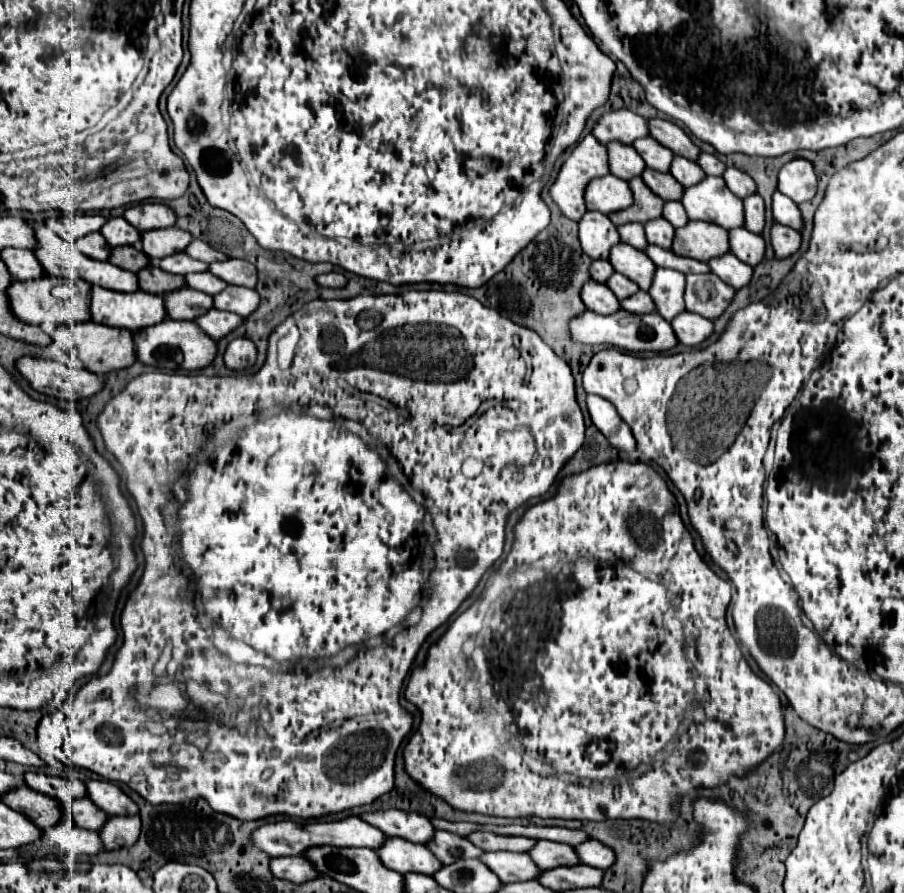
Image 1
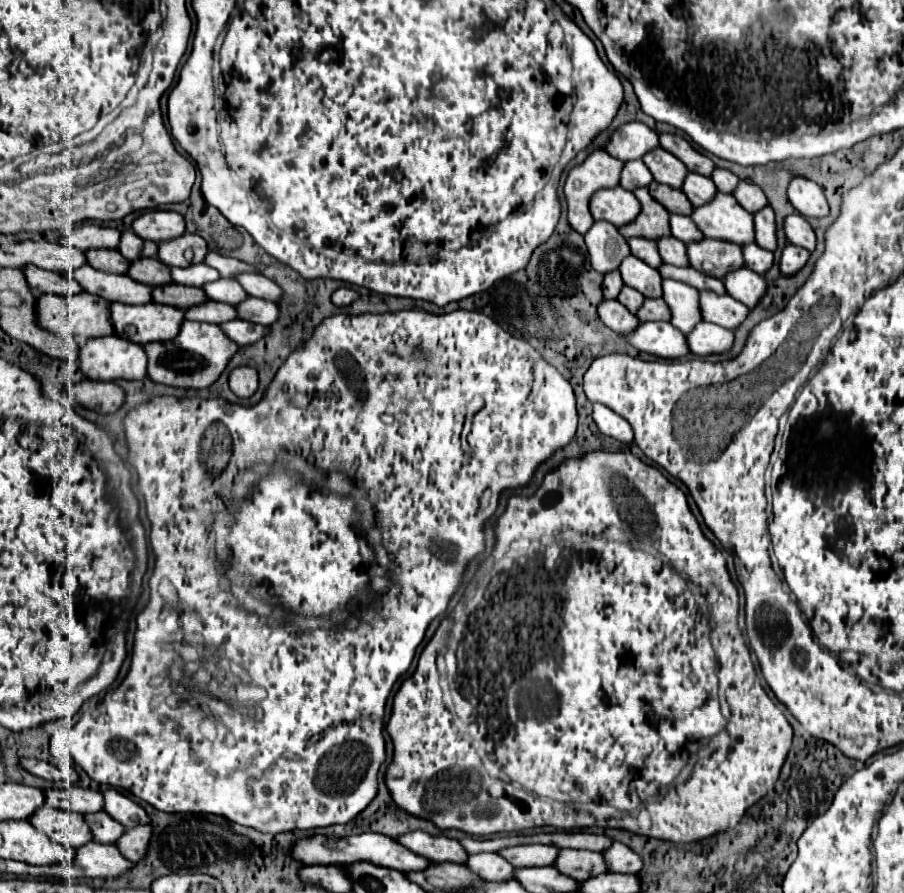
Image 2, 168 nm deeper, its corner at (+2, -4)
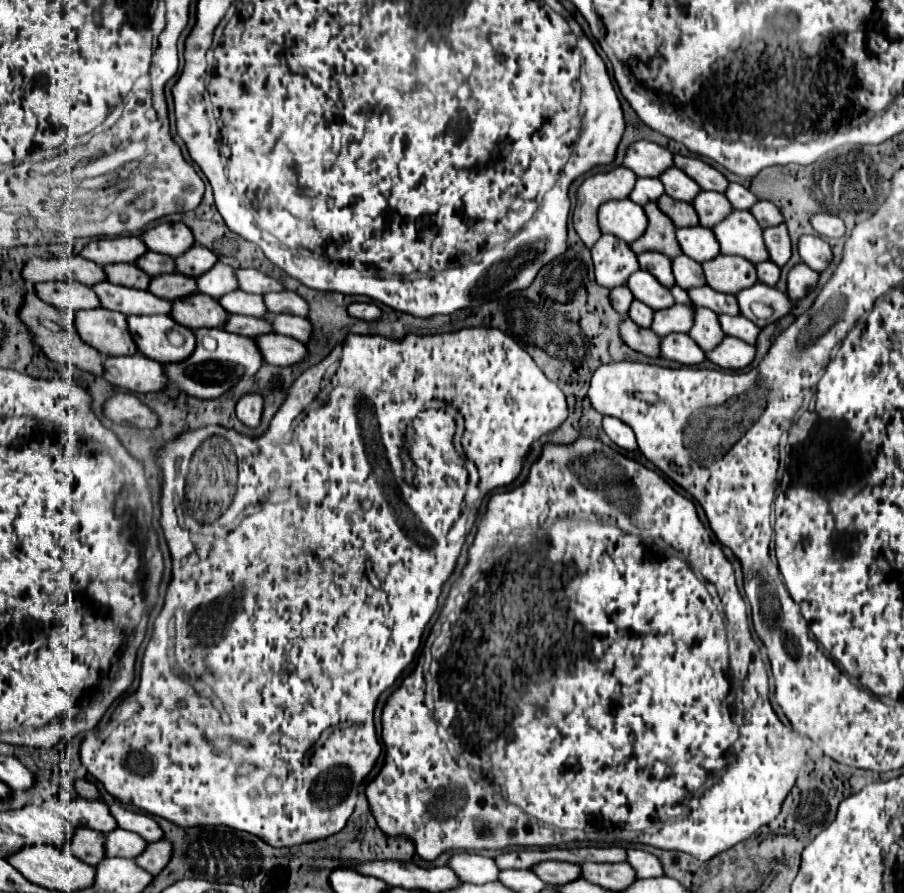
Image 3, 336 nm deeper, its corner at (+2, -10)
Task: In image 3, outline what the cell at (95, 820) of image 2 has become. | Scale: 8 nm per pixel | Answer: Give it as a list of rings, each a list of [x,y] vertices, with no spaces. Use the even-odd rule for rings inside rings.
[[[116,828],[106,834],[108,858],[134,858],[134,856],[140,856],[140,852],[144,852],[146,846],[148,846],[146,840],[122,828]]]

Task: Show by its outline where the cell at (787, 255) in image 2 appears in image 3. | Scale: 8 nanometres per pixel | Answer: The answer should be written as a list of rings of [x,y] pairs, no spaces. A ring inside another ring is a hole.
[[[800,262],[788,274],[788,296],[790,296],[790,300],[796,302],[796,300],[804,298],[808,294],[808,290],[816,288],[816,284],[818,284],[818,272],[814,272],[810,266]]]

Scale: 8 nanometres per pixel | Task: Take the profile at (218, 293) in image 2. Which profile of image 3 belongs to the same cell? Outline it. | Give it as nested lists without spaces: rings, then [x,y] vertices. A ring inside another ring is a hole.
[[[242,290],[230,292],[230,294],[222,296],[218,302],[230,314],[242,314],[242,316],[262,318],[264,312],[268,312],[268,308],[264,304],[264,298],[260,294],[248,294],[248,292],[242,292]]]

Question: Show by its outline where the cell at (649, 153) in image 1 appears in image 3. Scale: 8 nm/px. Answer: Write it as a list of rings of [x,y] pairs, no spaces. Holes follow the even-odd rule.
[[[678,168],[666,170],[664,176],[660,176],[660,180],[666,188],[666,194],[672,196],[674,200],[680,200],[680,202],[692,202],[702,192],[702,188]]]

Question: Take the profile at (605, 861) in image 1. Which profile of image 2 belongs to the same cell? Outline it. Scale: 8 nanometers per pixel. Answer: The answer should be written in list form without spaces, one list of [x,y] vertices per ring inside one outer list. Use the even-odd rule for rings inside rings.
[[[614,842],[608,850],[602,850],[604,860],[608,862],[608,872],[620,874],[636,874],[642,868],[642,860],[636,852],[632,852],[622,842]]]

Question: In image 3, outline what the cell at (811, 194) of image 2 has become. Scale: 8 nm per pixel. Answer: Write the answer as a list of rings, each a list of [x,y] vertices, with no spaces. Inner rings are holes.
[[[814,214],[812,216],[812,226],[820,236],[828,236],[828,238],[842,238],[846,232],[844,222],[838,216],[832,214]]]

